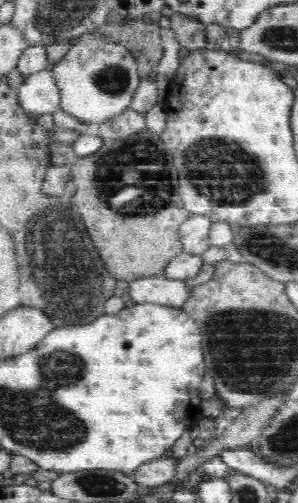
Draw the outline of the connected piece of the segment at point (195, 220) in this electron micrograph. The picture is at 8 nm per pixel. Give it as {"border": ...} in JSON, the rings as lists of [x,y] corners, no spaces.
{"border":[[[190,213],[187,220],[179,227],[183,250],[201,254],[212,245],[209,231],[213,221],[205,214]]]}

